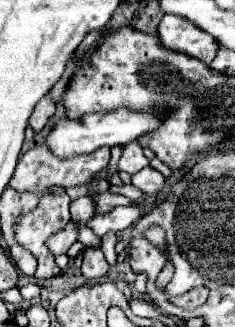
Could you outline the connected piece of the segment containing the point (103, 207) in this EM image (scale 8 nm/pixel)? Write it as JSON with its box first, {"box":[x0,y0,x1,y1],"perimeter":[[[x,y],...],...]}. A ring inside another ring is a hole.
{"box":[91,192,131,214],"perimeter":[[[101,192],[101,194],[91,194],[91,198],[95,200],[95,210],[99,214],[107,214],[111,212],[115,206],[131,206],[131,200],[113,192]]]}

